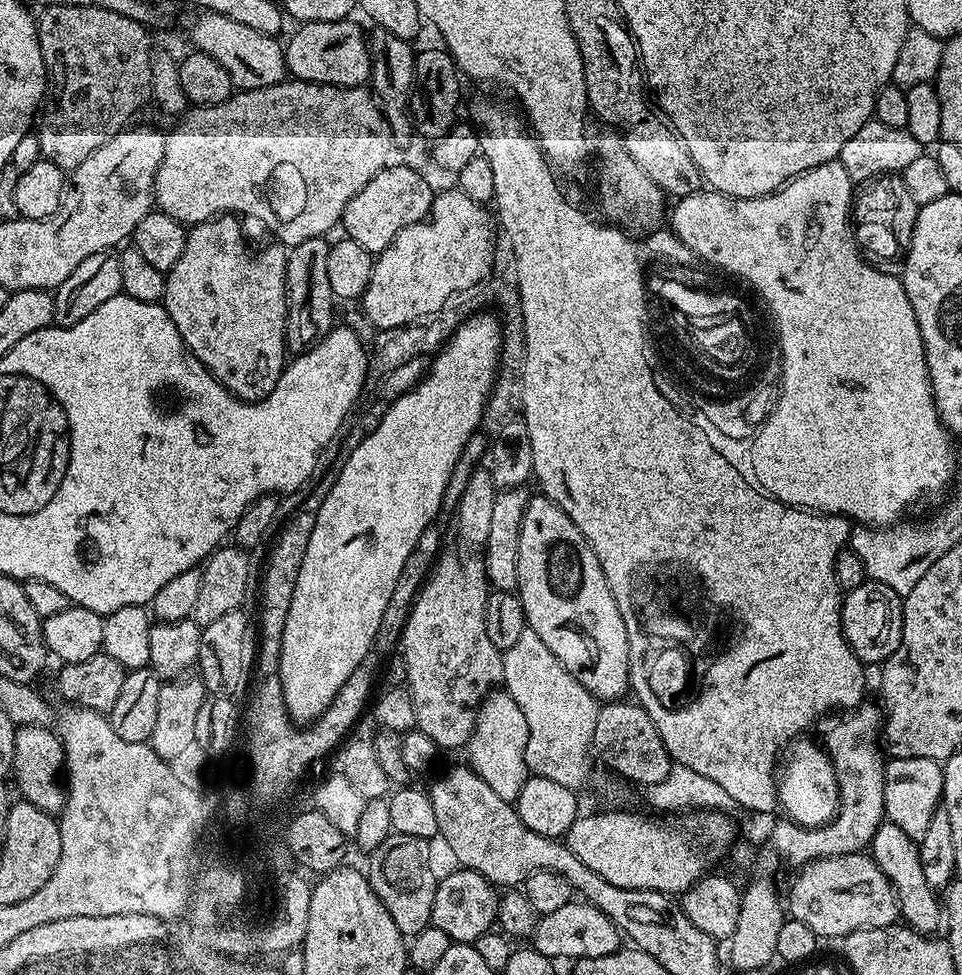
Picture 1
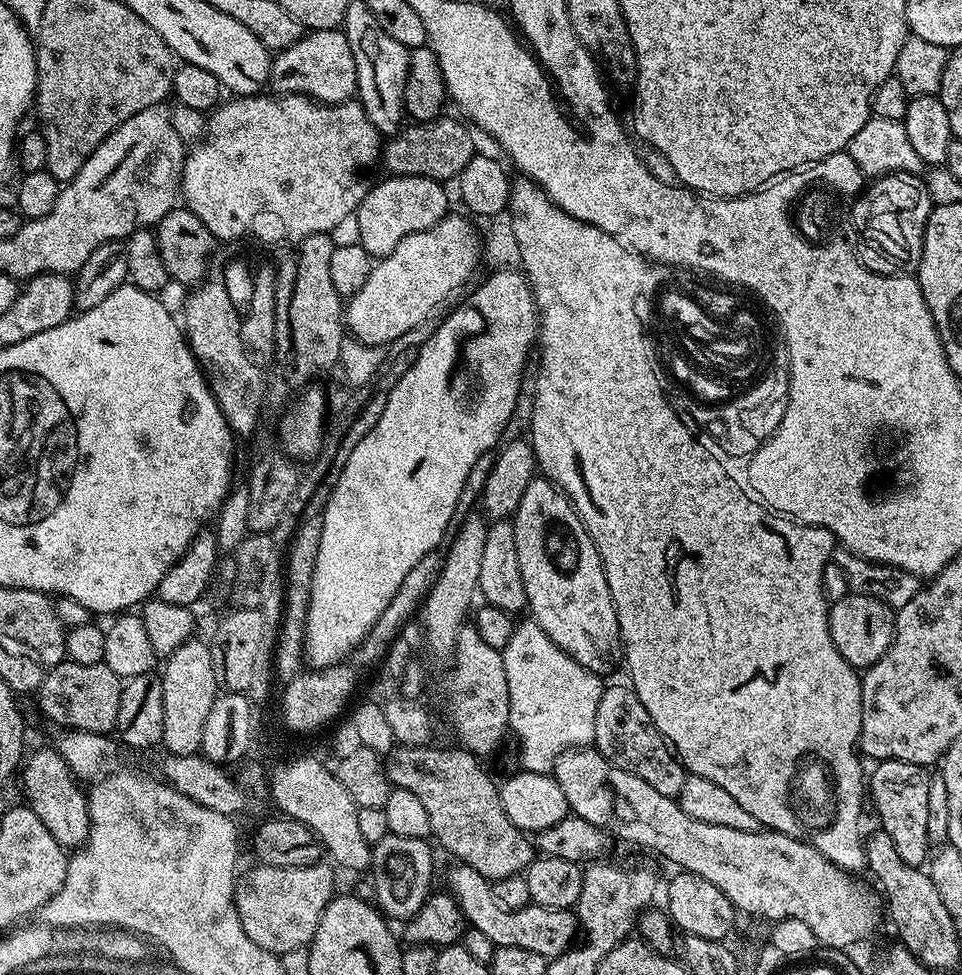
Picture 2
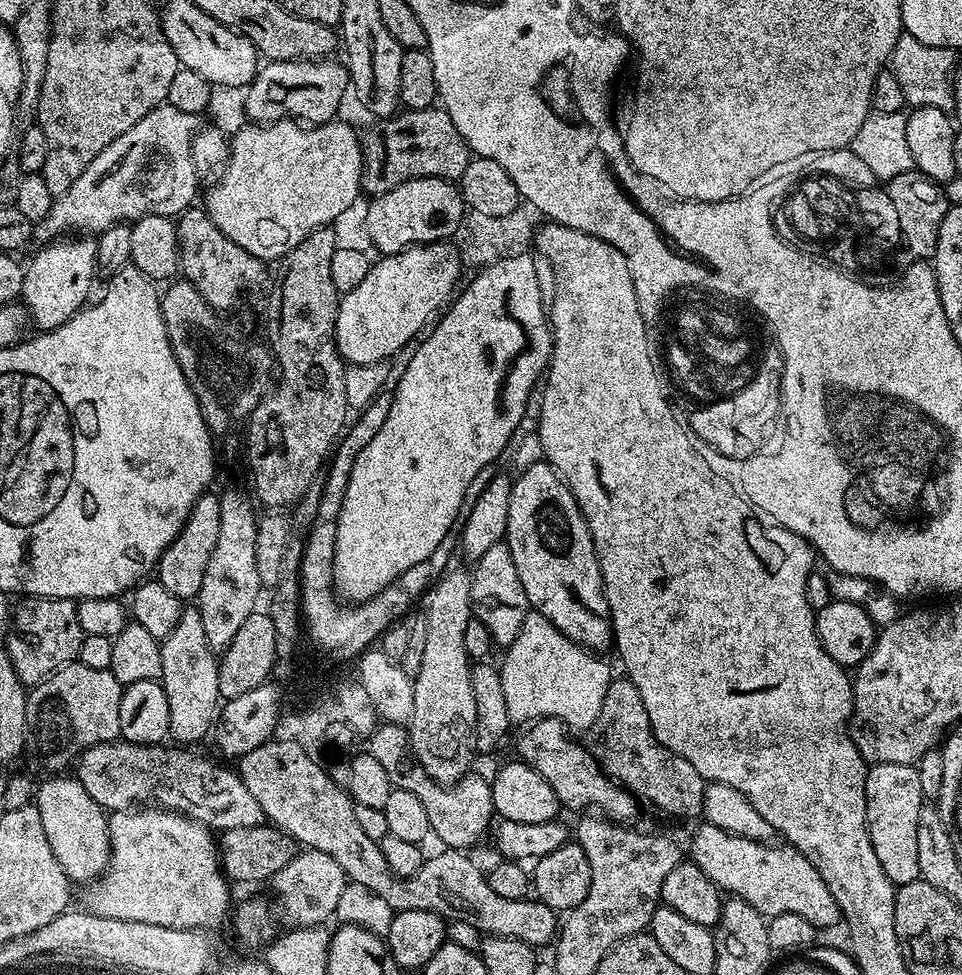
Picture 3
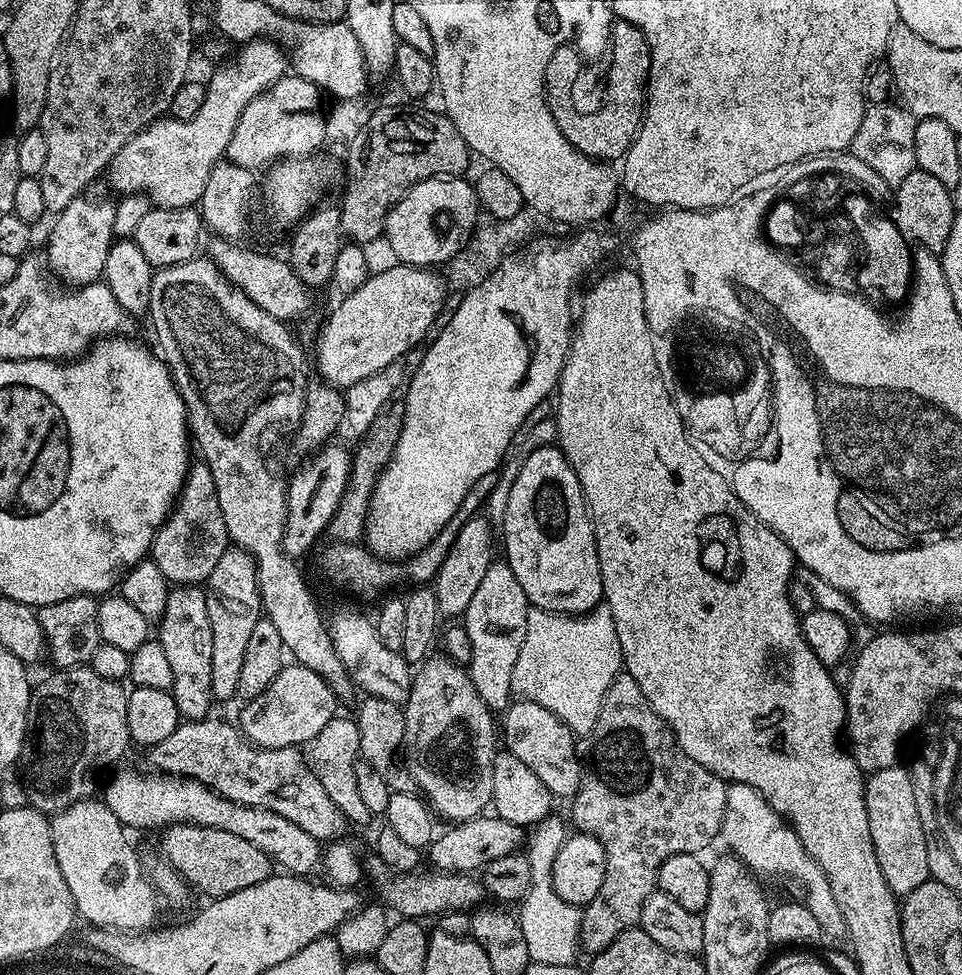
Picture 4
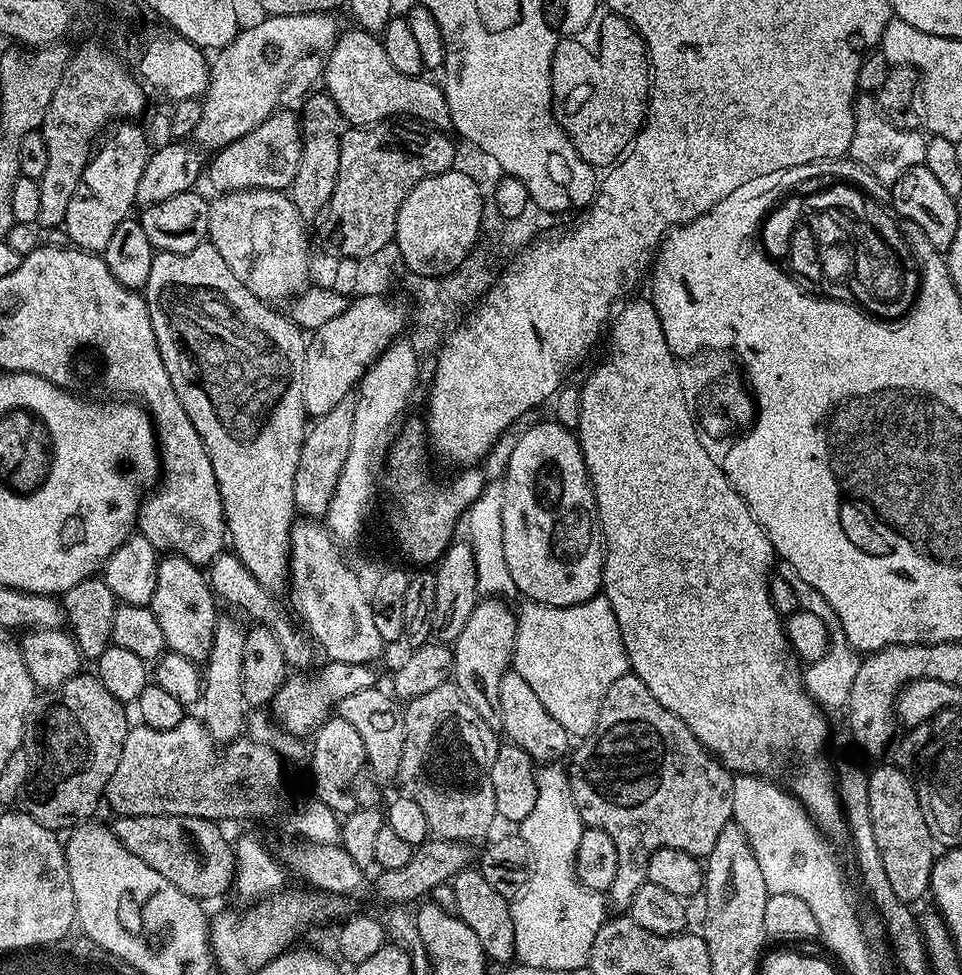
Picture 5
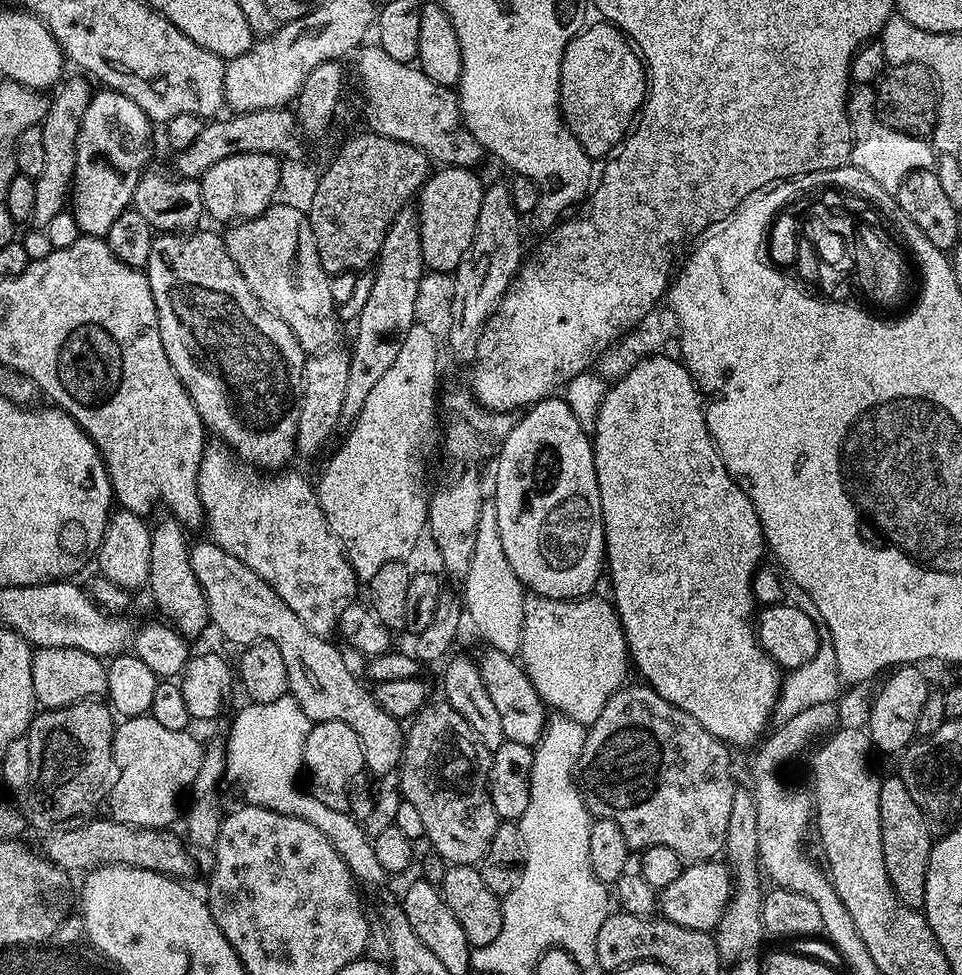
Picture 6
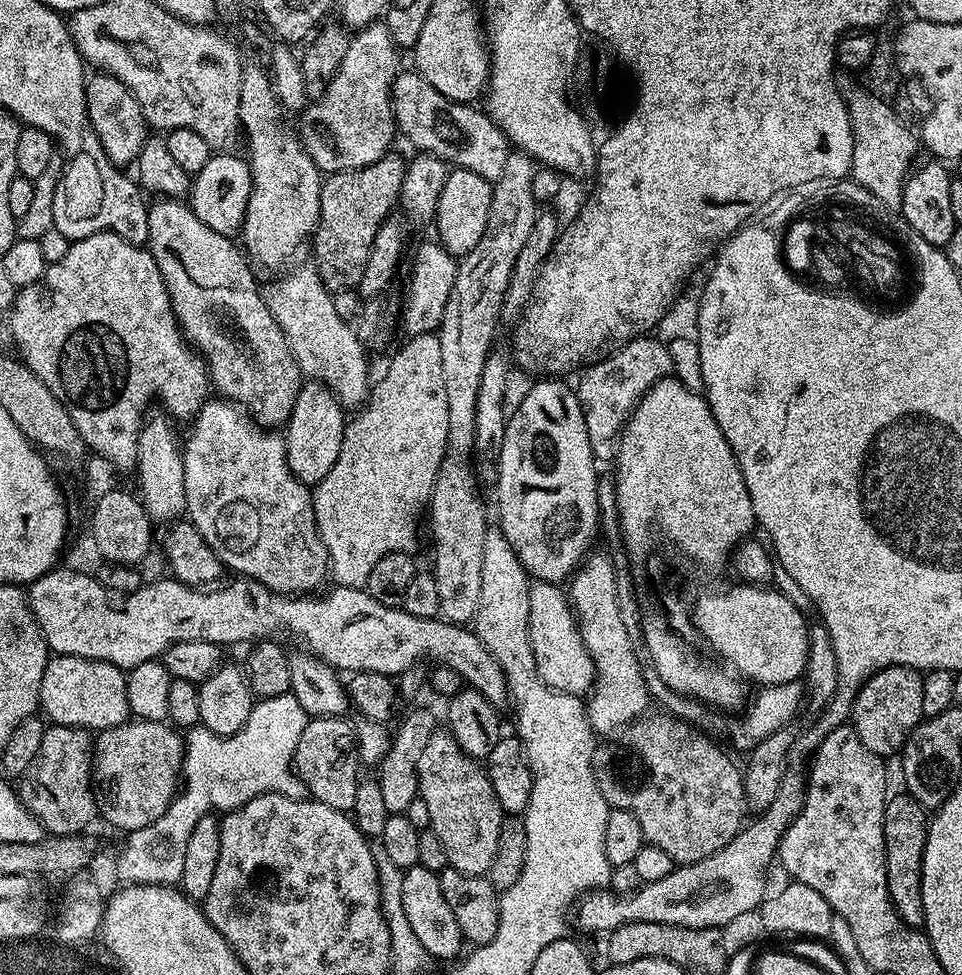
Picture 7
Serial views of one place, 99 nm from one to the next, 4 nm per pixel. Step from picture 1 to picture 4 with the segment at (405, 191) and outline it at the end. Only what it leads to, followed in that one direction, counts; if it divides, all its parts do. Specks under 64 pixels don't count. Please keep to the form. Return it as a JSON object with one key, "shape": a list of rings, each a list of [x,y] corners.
{"shape":[[[460,176],[433,178],[418,182],[403,196],[397,204],[393,204],[388,216],[384,219],[383,239],[388,239],[388,248],[396,255],[395,259],[402,264],[413,264],[415,268],[431,268],[447,265],[462,249],[464,243],[472,237],[478,227],[478,205],[476,190]]]}

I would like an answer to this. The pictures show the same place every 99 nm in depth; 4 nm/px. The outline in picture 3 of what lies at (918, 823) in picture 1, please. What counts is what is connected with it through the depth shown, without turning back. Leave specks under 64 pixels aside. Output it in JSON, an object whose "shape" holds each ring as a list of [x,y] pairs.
{"shape":[[[873,764],[866,774],[866,822],[874,854],[886,870],[886,878],[894,885],[909,884],[920,879],[918,870],[918,814],[926,799],[917,769],[911,764]]]}

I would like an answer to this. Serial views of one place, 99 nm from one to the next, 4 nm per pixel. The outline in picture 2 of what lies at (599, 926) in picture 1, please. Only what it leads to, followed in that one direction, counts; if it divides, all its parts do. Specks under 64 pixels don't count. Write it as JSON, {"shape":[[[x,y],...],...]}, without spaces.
{"shape":[[[456,862],[451,865],[453,868],[448,872],[447,891],[458,902],[458,906],[462,910],[465,921],[474,930],[479,933],[486,934],[490,938],[496,948],[502,946],[518,946],[522,950],[534,950],[534,954],[542,954],[546,957],[560,956],[567,948],[572,947],[578,940],[578,925],[576,922],[575,911],[567,908],[543,908],[537,904],[530,903],[525,908],[518,910],[510,910],[507,912],[505,908],[498,906],[498,901],[495,900],[492,893],[492,885],[482,874],[478,874],[478,870],[474,870],[470,866]]]}

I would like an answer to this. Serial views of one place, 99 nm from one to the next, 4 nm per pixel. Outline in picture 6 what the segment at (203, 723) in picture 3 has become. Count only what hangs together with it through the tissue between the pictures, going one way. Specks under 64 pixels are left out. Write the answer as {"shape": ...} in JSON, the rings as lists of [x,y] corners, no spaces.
{"shape":[[[165,518],[160,525],[152,528],[152,537],[150,538],[150,575],[148,575],[147,587],[152,588],[152,596],[156,599],[156,604],[164,614],[163,619],[171,627],[175,628],[181,636],[193,638],[200,636],[204,632],[204,627],[209,627],[208,607],[206,598],[202,594],[202,586],[198,586],[198,578],[194,578],[194,570],[190,570],[190,540],[187,540],[185,529],[171,518]]]}

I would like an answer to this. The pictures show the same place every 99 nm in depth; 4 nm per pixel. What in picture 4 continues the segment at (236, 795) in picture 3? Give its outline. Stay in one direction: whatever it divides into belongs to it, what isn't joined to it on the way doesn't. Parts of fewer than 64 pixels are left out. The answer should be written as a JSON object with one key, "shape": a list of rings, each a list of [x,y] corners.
{"shape":[[[124,768],[108,780],[102,799],[104,805],[114,810],[114,818],[124,824],[125,829],[157,828],[163,830],[174,824],[200,824],[203,827],[216,827],[229,831],[258,847],[267,854],[273,865],[279,866],[285,873],[307,877],[321,867],[322,844],[315,840],[302,826],[294,826],[282,814],[274,814],[265,808],[255,808],[249,804],[239,804],[227,800],[187,776],[157,774],[155,771],[139,772],[136,768]]]}

